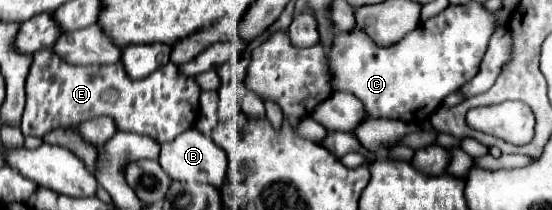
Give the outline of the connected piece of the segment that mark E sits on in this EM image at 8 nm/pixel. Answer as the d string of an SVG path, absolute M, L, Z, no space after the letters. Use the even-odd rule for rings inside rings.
M38 50L34 52L34 62L26 84L22 134L42 138L60 126L74 126L96 116L112 116L120 130L146 134L164 144L194 126L200 108L198 98L198 82L192 76L184 76L180 66L172 62L158 68L152 76L132 80L120 62L110 66L76 66L62 60L52 50Z

